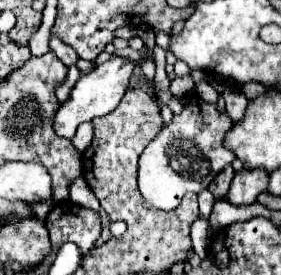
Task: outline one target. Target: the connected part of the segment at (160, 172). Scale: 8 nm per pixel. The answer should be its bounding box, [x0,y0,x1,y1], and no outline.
[138,94,236,210]

